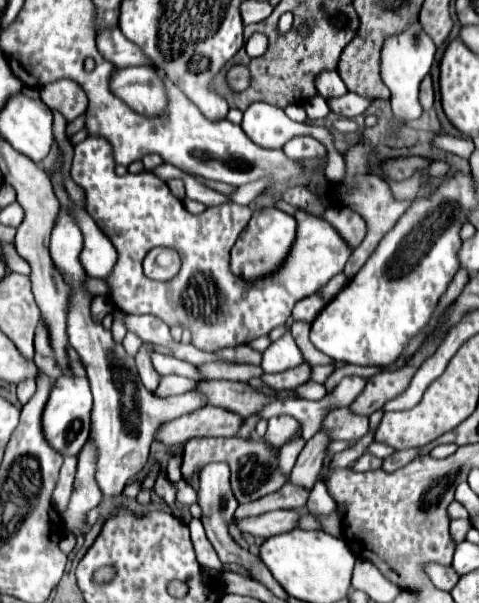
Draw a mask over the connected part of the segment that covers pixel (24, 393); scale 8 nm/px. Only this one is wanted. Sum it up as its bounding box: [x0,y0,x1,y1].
[18,379,36,405]

